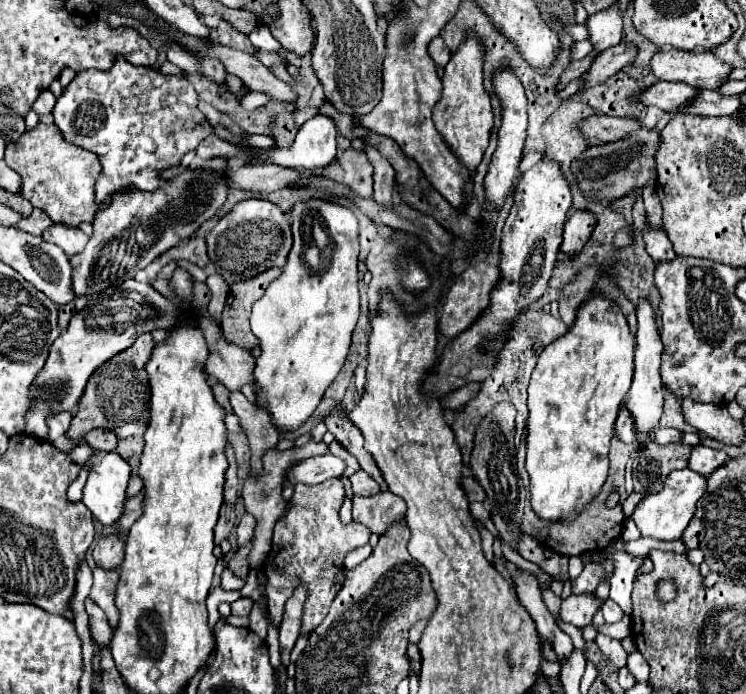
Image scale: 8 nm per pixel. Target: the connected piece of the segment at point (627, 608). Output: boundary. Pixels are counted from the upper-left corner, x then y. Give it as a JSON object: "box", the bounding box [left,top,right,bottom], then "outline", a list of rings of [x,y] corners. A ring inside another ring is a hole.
{"box":[609,551,643,615],"outline":[[[613,551],[613,575],[611,575],[611,593],[609,597],[621,607],[625,615],[631,615],[631,589],[633,589],[633,577],[637,567],[643,563],[643,559],[635,559],[627,553],[619,555]]]}

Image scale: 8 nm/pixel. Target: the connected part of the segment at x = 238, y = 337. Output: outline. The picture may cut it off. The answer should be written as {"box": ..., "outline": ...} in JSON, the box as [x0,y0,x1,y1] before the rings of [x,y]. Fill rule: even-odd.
{"box":[221,267,281,351],"outline":[[[275,267],[275,269],[267,269],[267,273],[261,273],[259,277],[231,285],[229,299],[223,309],[223,319],[221,319],[227,341],[249,351],[259,345],[257,337],[249,329],[251,305],[265,293],[267,285],[279,275],[281,275],[281,269]]]}

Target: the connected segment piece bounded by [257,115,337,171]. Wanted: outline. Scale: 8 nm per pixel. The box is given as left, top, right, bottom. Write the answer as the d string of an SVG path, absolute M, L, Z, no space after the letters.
M317 115L309 119L297 133L291 147L277 147L277 149L257 149L257 161L263 163L267 155L273 163L293 169L323 169L327 167L337 153L335 143L337 127L333 119L325 115Z

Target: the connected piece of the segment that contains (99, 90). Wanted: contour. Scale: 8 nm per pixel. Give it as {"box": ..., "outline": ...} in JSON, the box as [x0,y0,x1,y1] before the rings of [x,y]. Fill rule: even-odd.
{"box":[53,61,213,203],"outline":[[[117,61],[111,71],[87,69],[79,73],[57,99],[53,117],[67,143],[97,153],[103,169],[95,183],[95,201],[101,203],[123,187],[157,189],[161,173],[177,167],[187,151],[197,149],[213,133],[197,103],[199,97],[189,79]]]}

